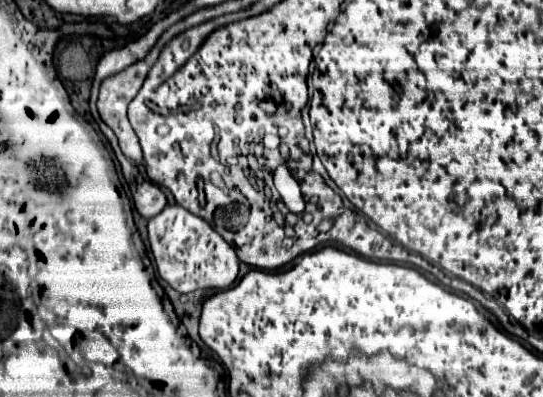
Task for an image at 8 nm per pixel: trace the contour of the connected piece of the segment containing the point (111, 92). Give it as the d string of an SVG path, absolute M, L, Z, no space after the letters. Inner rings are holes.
M159 37L157 43L153 45L153 49L147 53L145 59L141 59L141 61L129 65L127 69L123 69L123 71L107 77L107 79L101 83L101 91L99 91L99 99L97 99L97 109L99 109L101 119L113 129L113 133L115 133L117 139L119 139L119 147L121 147L123 155L129 157L133 163L141 163L143 157L141 157L139 139L137 139L137 135L135 135L135 131L133 131L133 127L131 127L131 123L129 123L129 119L127 119L127 105L129 105L129 101L137 95L137 91L141 89L141 85L143 85L143 81L145 81L145 75L147 75L149 67L157 61L157 55L159 55L159 49L161 49L161 47L163 47L163 45L161 45L161 37Z

